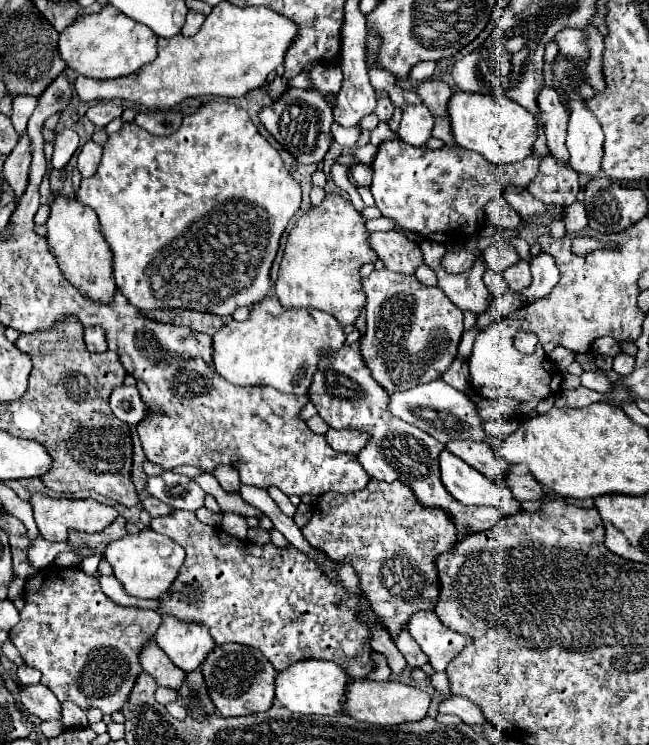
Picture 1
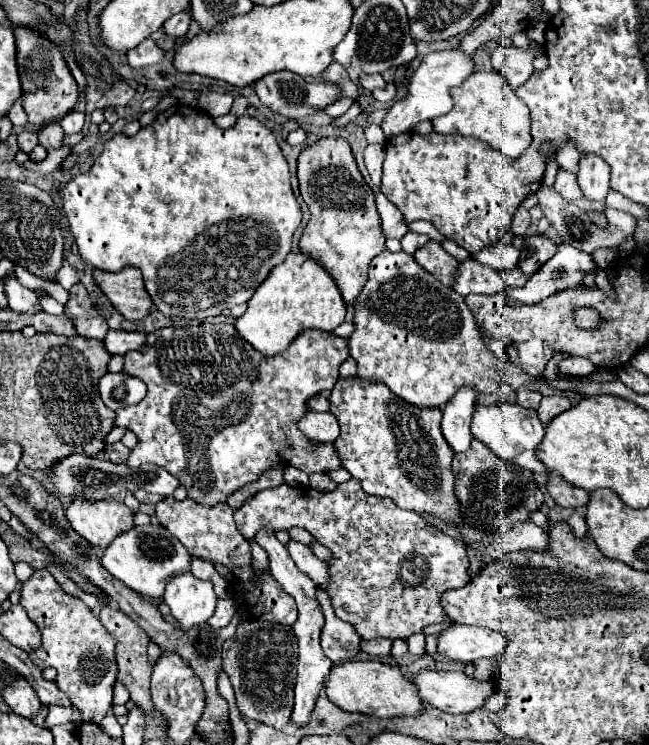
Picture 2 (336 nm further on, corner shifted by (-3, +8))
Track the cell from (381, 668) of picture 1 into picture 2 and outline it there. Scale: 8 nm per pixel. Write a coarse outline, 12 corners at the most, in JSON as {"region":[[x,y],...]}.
{"region":[[323,614],[321,646],[333,662],[357,656],[361,638],[353,626]]}

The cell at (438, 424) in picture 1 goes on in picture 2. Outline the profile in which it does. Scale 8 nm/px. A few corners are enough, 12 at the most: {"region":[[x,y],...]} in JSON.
{"region":[[517,404],[475,406],[471,432],[497,456],[549,474],[545,428]]}

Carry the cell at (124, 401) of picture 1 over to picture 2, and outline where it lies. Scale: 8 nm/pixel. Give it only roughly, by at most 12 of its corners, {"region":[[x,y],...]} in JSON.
{"region":[[125,372],[101,376],[99,396],[117,410],[139,404],[147,386]]}

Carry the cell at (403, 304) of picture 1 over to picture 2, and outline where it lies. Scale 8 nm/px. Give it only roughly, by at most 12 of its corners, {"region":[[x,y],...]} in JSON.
{"region":[[403,250],[371,260],[357,376],[419,408],[493,394],[465,298]]}

